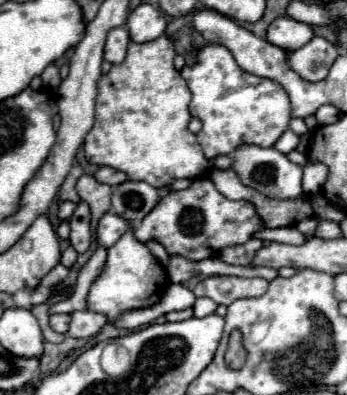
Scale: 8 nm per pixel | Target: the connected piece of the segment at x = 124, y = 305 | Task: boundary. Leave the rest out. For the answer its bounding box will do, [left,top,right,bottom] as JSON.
[88,228,170,324]

